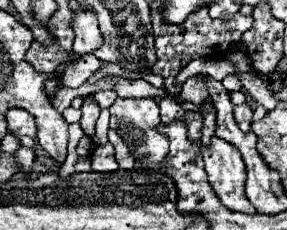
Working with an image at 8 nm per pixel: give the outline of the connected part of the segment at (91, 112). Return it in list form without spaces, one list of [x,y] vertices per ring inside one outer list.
[[[86,95],[86,97],[84,97],[84,105],[82,105],[82,119],[80,119],[80,125],[82,125],[82,129],[86,131],[88,137],[94,135],[94,125],[96,125],[98,115],[100,115],[98,103],[92,99],[92,95]]]

